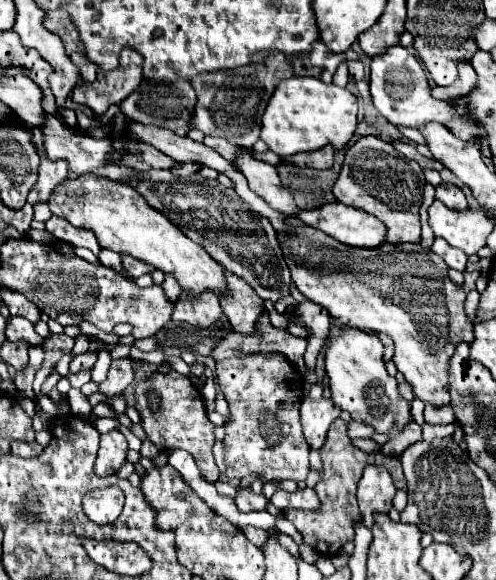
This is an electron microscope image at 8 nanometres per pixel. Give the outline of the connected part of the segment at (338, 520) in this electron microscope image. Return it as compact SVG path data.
M337 419L331 425L327 441L321 447L321 459L323 459L323 479L315 485L315 491L321 501L319 509L315 509L315 511L283 511L283 515L295 523L301 537L307 537L307 541L319 541L319 553L335 555L347 541L353 539L353 521L361 517L357 503L355 503L355 491L357 491L357 483L361 479L363 467L369 463L385 465L385 469L393 477L395 487L399 487L399 489L405 489L405 479L403 479L399 457L387 457L383 453L365 453L365 451L353 447L347 437L347 425L341 419Z

